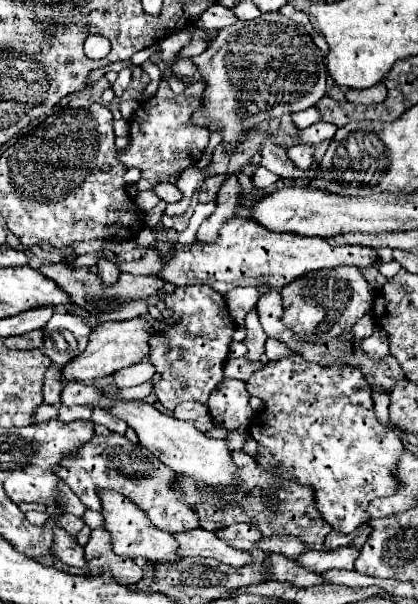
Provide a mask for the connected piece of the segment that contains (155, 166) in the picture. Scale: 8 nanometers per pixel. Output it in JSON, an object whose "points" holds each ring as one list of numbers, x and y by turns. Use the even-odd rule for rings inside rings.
{"points":[[162,79,156,91,130,117,130,145,118,153,118,161,126,169,140,169,142,179,150,183,176,183,184,169,196,165,208,145,208,129,196,127,192,123,192,113,202,109,206,83,202,79,192,81,182,95,174,95,168,81]]}

